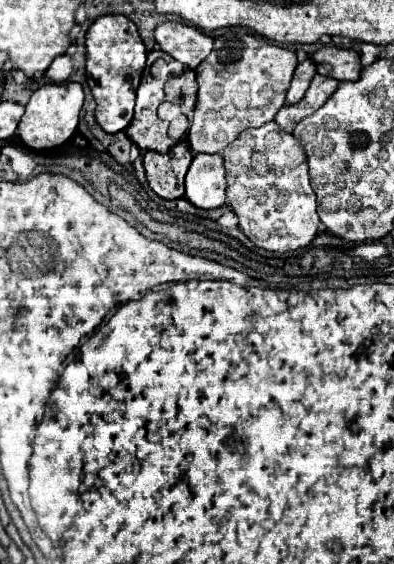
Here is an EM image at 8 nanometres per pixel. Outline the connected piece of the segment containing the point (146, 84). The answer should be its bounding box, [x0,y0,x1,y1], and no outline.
[126,72,186,152]

